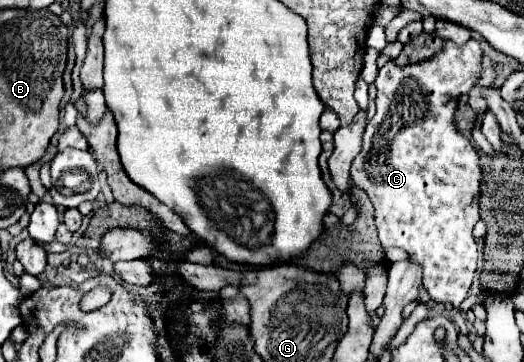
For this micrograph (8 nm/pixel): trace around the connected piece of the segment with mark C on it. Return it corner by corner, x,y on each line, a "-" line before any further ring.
469,39
469,43
465,43
465,47
457,47
453,43
445,43
443,49
439,51
437,57
427,59
425,63
415,63
409,67
399,67
393,63
393,59
389,59
385,63
383,69
379,69
379,75
375,79
377,85
377,113
375,117
367,123
365,135
363,135
363,149
361,153
355,157
353,165
351,165
351,179
357,187
361,187
367,197
373,203
375,209
375,225
377,225
377,233
379,233
379,241
383,247
401,247
405,249
413,261
417,261
423,269
423,285
429,291
429,295
437,301
437,303
451,303
455,307
461,305
461,301
467,297
471,281
473,281
473,273
477,267
477,243
473,237
473,225
479,221
479,185
481,185
481,165
479,165
479,155
475,151
475,147
455,129
455,103
457,97
461,93
467,93
481,71
481,47
475,39

